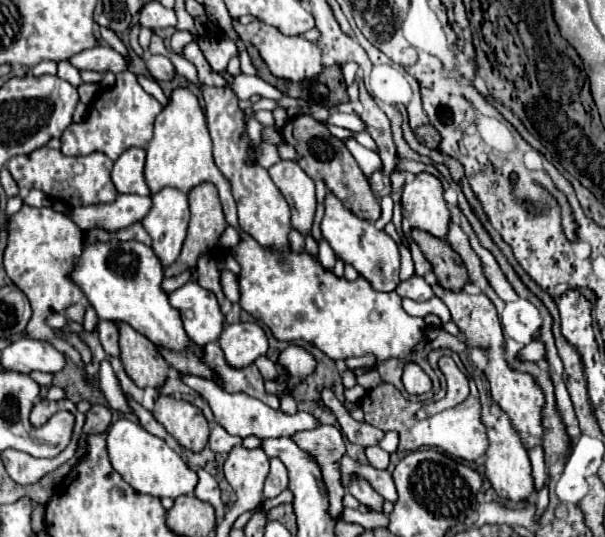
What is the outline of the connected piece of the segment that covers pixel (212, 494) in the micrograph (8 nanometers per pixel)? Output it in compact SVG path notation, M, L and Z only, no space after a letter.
M195 469L197 471L197 475L199 475L199 483L197 483L197 487L195 487L195 495L201 499L201 501L207 501L207 503L211 503L213 507L215 507L215 511L217 511L217 519L221 521L223 519L223 501L221 501L221 491L219 491L219 485L217 485L217 481L207 473L207 471L203 471L203 469Z

